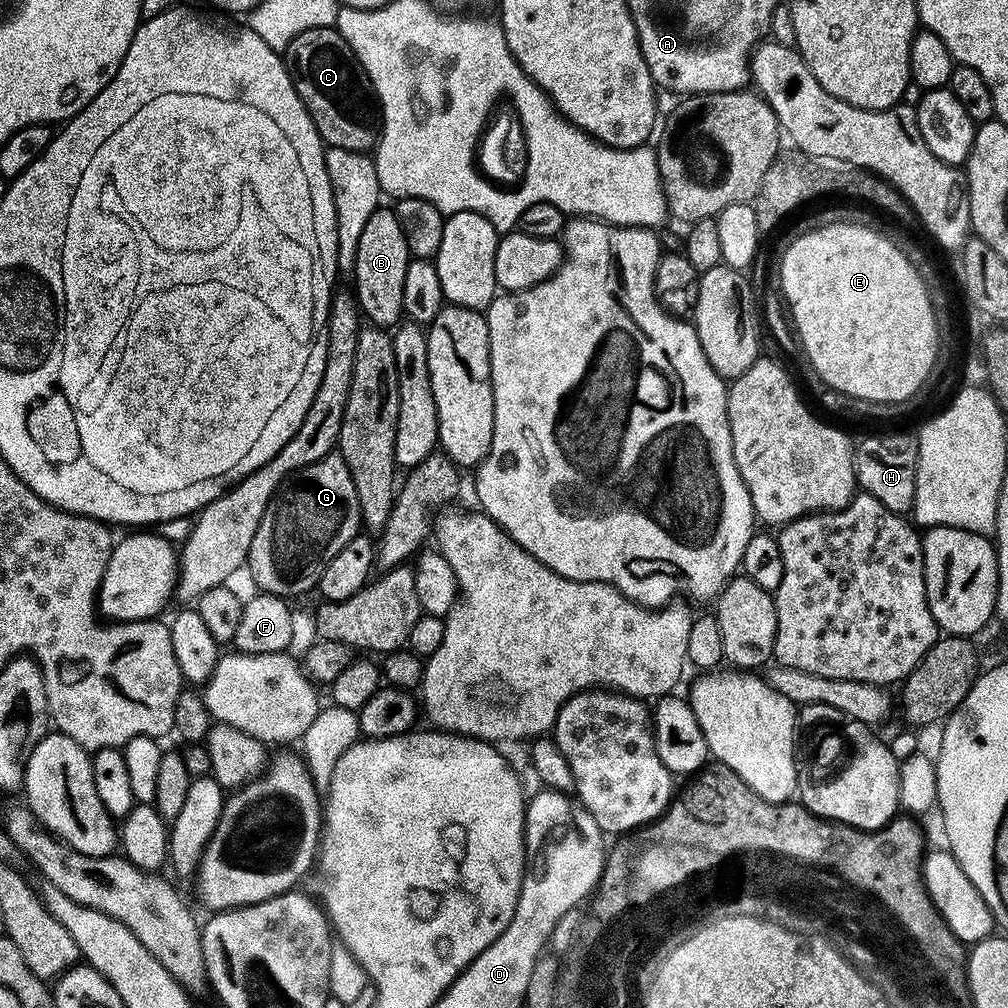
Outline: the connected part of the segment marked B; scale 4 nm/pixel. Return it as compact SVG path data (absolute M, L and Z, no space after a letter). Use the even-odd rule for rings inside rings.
M376 207L363 227L362 236L358 238L357 260L351 273L356 279L356 302L360 305L363 319L369 325L388 330L401 323L404 316L402 289L406 283L406 266L409 259L410 253L406 246L402 222L398 222L391 207Z

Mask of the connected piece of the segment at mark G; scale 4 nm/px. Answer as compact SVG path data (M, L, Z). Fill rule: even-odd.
M333 450L322 459L306 466L301 472L293 476L272 497L266 514L262 514L262 522L258 526L258 534L254 534L254 542L250 542L250 554L246 572L252 575L261 593L270 596L304 596L308 591L315 589L322 578L322 570L361 531L360 503L358 490L354 490L354 478L340 457L339 451Z

